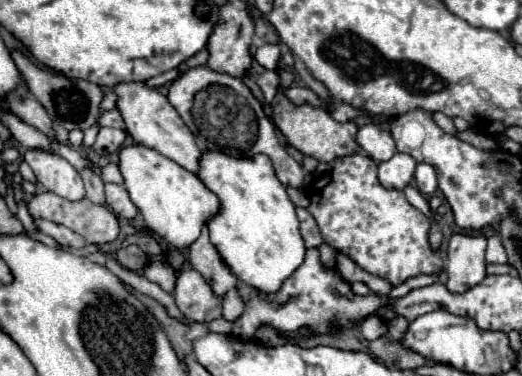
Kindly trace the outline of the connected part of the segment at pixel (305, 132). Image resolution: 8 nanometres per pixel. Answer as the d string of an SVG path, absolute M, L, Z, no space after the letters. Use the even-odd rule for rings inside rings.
M277 69L279 73L279 91L277 95L273 97L271 101L271 107L273 107L273 123L277 125L277 129L285 135L287 143L293 145L297 151L301 151L303 155L309 155L309 157L315 157L317 161L321 163L331 163L339 157L345 157L345 155L353 155L357 151L357 141L355 141L355 133L357 133L357 125L353 121L347 121L347 123L339 123L335 121L325 109L321 107L313 107L309 103L303 103L303 105L295 105L291 103L287 97L285 97L285 89L289 89L293 85L293 73L287 71L287 69Z

